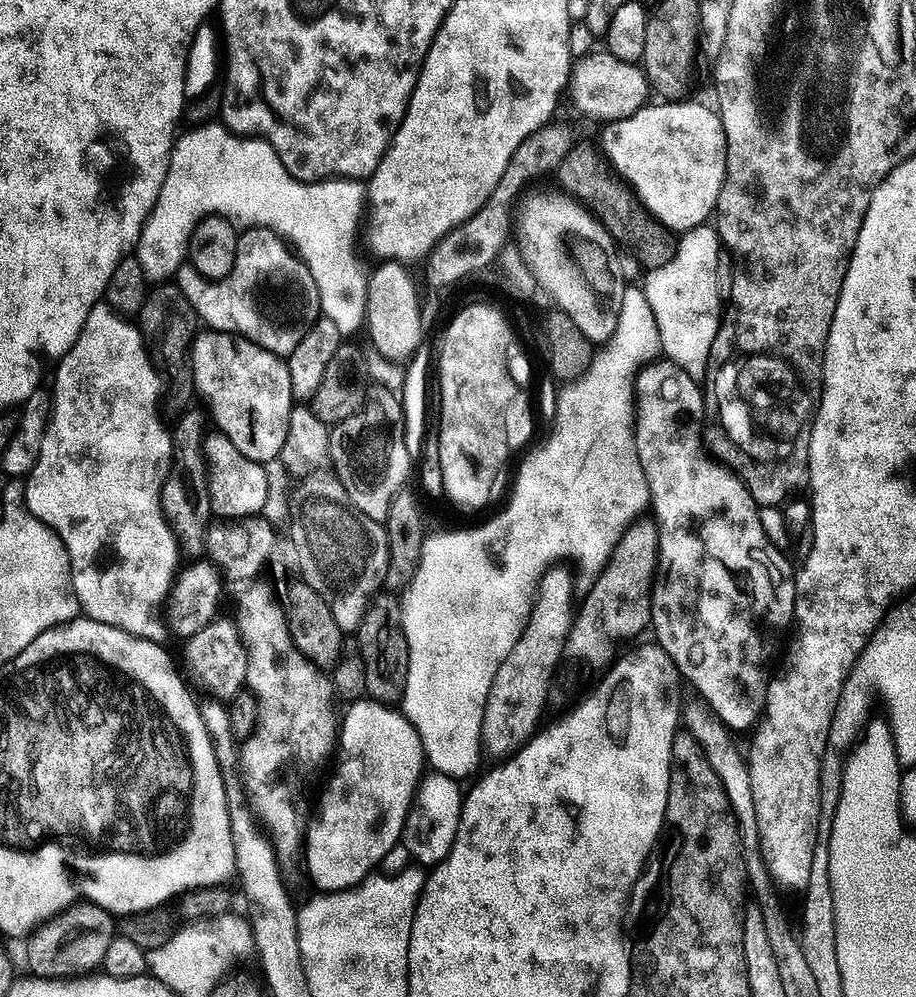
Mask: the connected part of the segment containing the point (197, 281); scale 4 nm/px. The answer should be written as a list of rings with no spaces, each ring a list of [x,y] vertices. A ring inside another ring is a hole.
[[[245,228],[236,237],[236,257],[234,266],[230,274],[221,280],[208,280],[204,276],[198,275],[192,271],[191,267],[185,266],[176,271],[174,282],[179,285],[180,289],[186,294],[186,300],[190,306],[194,306],[197,317],[204,320],[209,329],[217,332],[235,332],[238,336],[244,336],[250,342],[262,346],[266,350],[273,352],[275,356],[287,357],[298,346],[302,336],[298,332],[280,332],[274,330],[254,308],[254,298],[252,292],[254,288],[266,280],[272,278],[280,280],[294,278],[300,282],[306,282],[306,292],[314,296],[318,292],[318,286],[314,282],[310,270],[299,255],[285,241],[281,240],[276,233],[271,232],[269,228]]]

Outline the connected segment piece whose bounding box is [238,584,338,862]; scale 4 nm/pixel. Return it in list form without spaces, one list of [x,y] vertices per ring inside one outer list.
[[[260,584],[256,588],[256,592],[244,592],[240,596],[240,616],[238,615],[238,623],[240,626],[240,636],[244,639],[244,645],[248,650],[248,683],[247,687],[250,689],[253,696],[257,698],[260,703],[260,718],[256,723],[256,728],[249,736],[243,740],[239,745],[238,751],[240,753],[239,767],[242,769],[242,783],[246,791],[250,806],[254,811],[256,818],[262,825],[263,831],[267,833],[272,841],[273,848],[276,849],[276,859],[281,862],[292,860],[296,856],[296,849],[301,849],[304,833],[306,830],[306,815],[304,811],[307,810],[308,804],[304,801],[304,791],[311,786],[316,780],[316,775],[320,772],[320,767],[324,763],[329,763],[330,757],[333,755],[334,749],[338,744],[338,708],[332,705],[334,701],[334,693],[332,691],[331,679],[326,675],[325,669],[319,668],[306,659],[296,648],[293,647],[291,636],[287,630],[287,622],[285,620],[285,613],[281,607],[276,606],[270,596],[270,592],[266,585]]]

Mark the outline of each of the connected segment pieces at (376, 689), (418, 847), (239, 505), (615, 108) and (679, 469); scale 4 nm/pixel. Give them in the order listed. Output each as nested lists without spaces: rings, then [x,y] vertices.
[[[388,590],[373,596],[364,617],[355,630],[354,639],[356,639],[354,640],[355,647],[359,648],[360,657],[366,666],[367,695],[389,706],[403,701],[408,669],[408,647],[404,637],[401,597]]]
[[[429,771],[412,795],[412,805],[404,823],[402,843],[406,846],[409,857],[417,865],[435,866],[442,863],[450,846],[456,840],[462,803],[462,788],[456,784],[459,783],[451,776]]]
[[[219,430],[207,433],[204,439],[204,459],[208,462],[208,493],[210,506],[217,517],[243,520],[245,516],[259,516],[268,504],[268,471],[265,465],[254,462],[223,436]]]
[[[593,50],[573,63],[567,91],[572,92],[572,100],[578,111],[604,116],[605,121],[626,118],[650,100],[650,85],[643,67],[622,62],[622,58],[614,58],[614,54],[606,50]]]
[[[656,358],[645,364],[636,374],[634,381],[634,439],[638,450],[638,462],[642,462],[642,470],[646,474],[648,495],[653,505],[660,507],[658,527],[660,530],[660,562],[656,566],[656,579],[652,581],[652,622],[651,631],[656,631],[655,643],[664,655],[671,658],[677,671],[685,681],[688,680],[697,688],[699,697],[712,708],[713,714],[733,733],[739,734],[749,728],[757,727],[764,715],[764,704],[767,701],[768,684],[774,678],[772,663],[780,652],[780,635],[791,629],[796,614],[796,578],[794,564],[784,557],[785,553],[775,548],[766,538],[766,530],[762,530],[760,508],[756,499],[740,477],[730,468],[725,468],[706,451],[702,425],[704,422],[704,393],[701,385],[692,379],[686,370],[682,370],[667,358]]]

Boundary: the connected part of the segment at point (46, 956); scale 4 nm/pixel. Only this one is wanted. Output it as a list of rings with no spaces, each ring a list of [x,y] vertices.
[[[78,902],[71,908],[60,912],[53,920],[47,920],[32,933],[28,944],[28,968],[33,977],[49,981],[63,981],[65,978],[80,978],[85,974],[92,974],[103,965],[106,950],[110,948],[114,937],[114,917],[105,908],[96,904]]]

